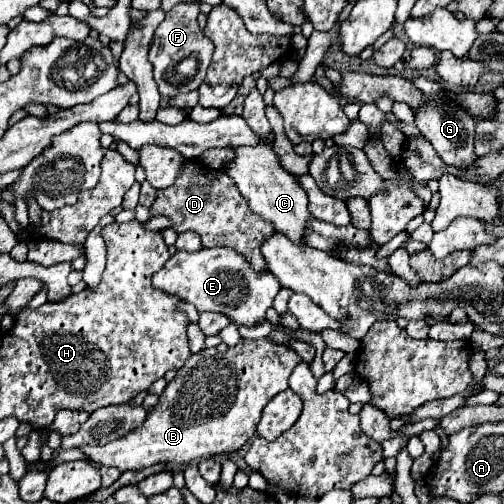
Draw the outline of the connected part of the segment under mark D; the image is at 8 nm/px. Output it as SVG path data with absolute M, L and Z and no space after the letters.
M187 162L173 186L157 190L151 214L167 216L173 222L175 232L197 232L203 248L231 246L243 256L249 256L249 264L253 264L253 268L265 268L265 260L261 260L261 252L257 252L257 240L263 240L269 232L273 232L273 226L249 210L247 200L241 196L233 178L229 178L225 170L211 170L197 162Z

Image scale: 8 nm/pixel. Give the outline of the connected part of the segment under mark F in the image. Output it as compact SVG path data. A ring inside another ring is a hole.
M183 2L183 4L173 6L169 12L165 12L165 20L155 30L151 52L149 52L149 62L153 64L153 76L155 76L159 94L165 98L173 98L181 92L197 90L205 78L207 66L213 56L213 42L205 40L205 34L197 26L197 16L199 16L199 6L195 2ZM189 56L193 56L197 60L195 76L183 76L177 72L177 64Z

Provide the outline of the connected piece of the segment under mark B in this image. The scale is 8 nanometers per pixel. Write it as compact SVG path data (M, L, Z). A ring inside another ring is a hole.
M267 338L259 340L241 340L237 346L219 344L217 348L205 348L193 354L183 368L177 370L177 376L167 384L155 408L149 410L145 422L129 432L127 436L113 440L105 446L81 446L79 450L97 466L113 466L121 472L141 470L157 462L167 464L189 464L193 460L205 460L213 454L231 454L239 450L247 440L255 436L255 428L261 420L265 404L289 388L289 376L301 358L287 344L273 344Z

